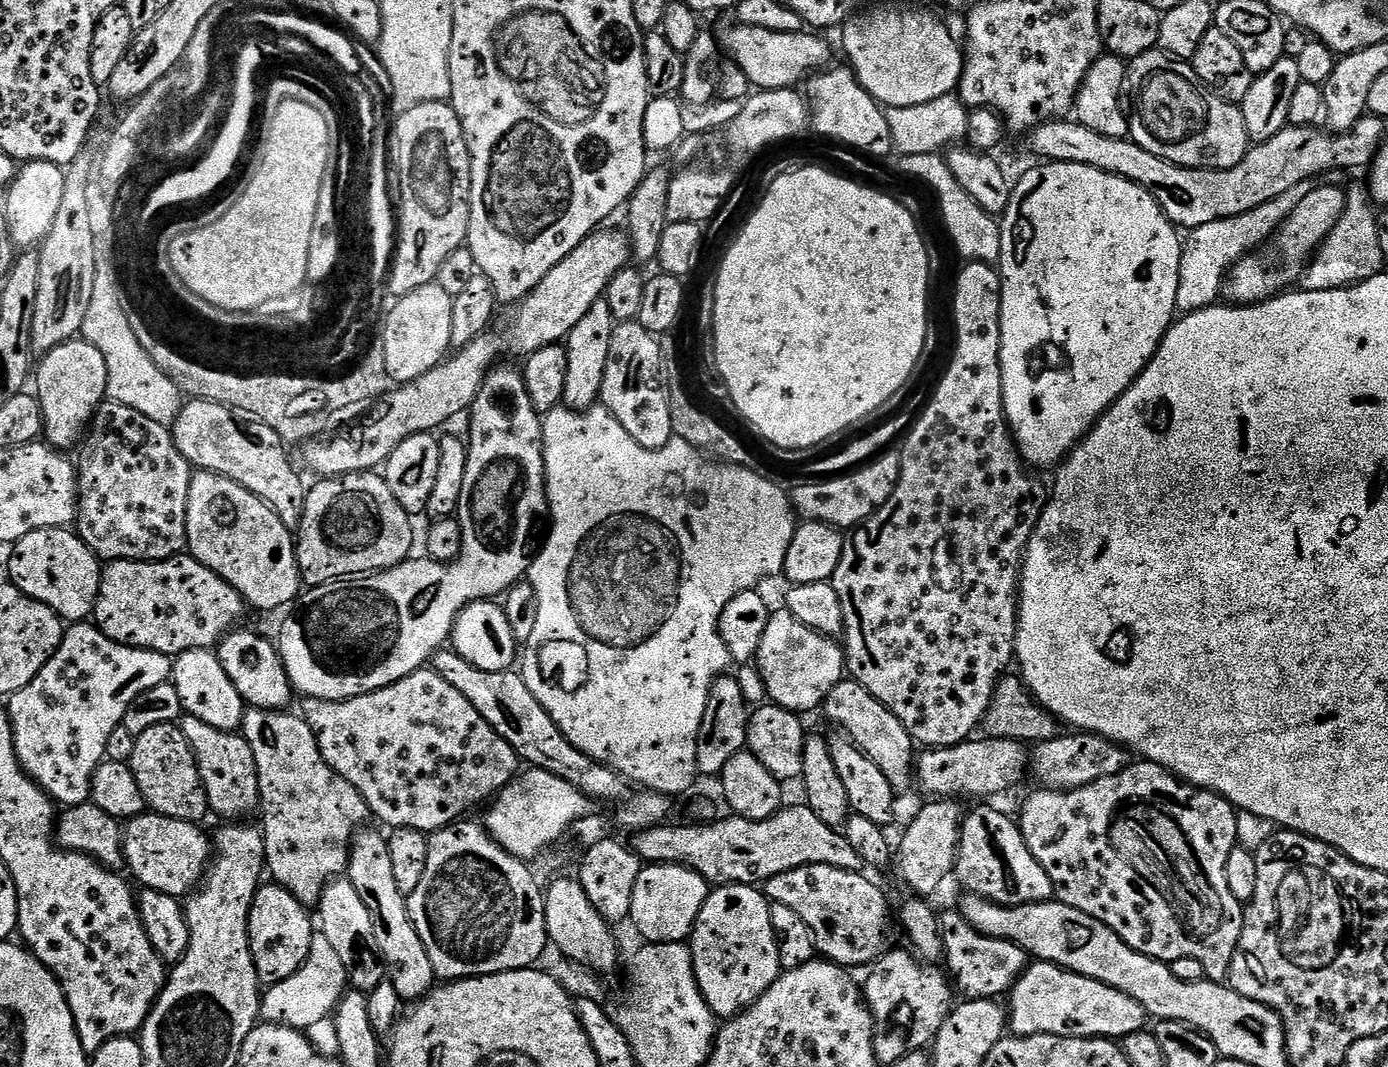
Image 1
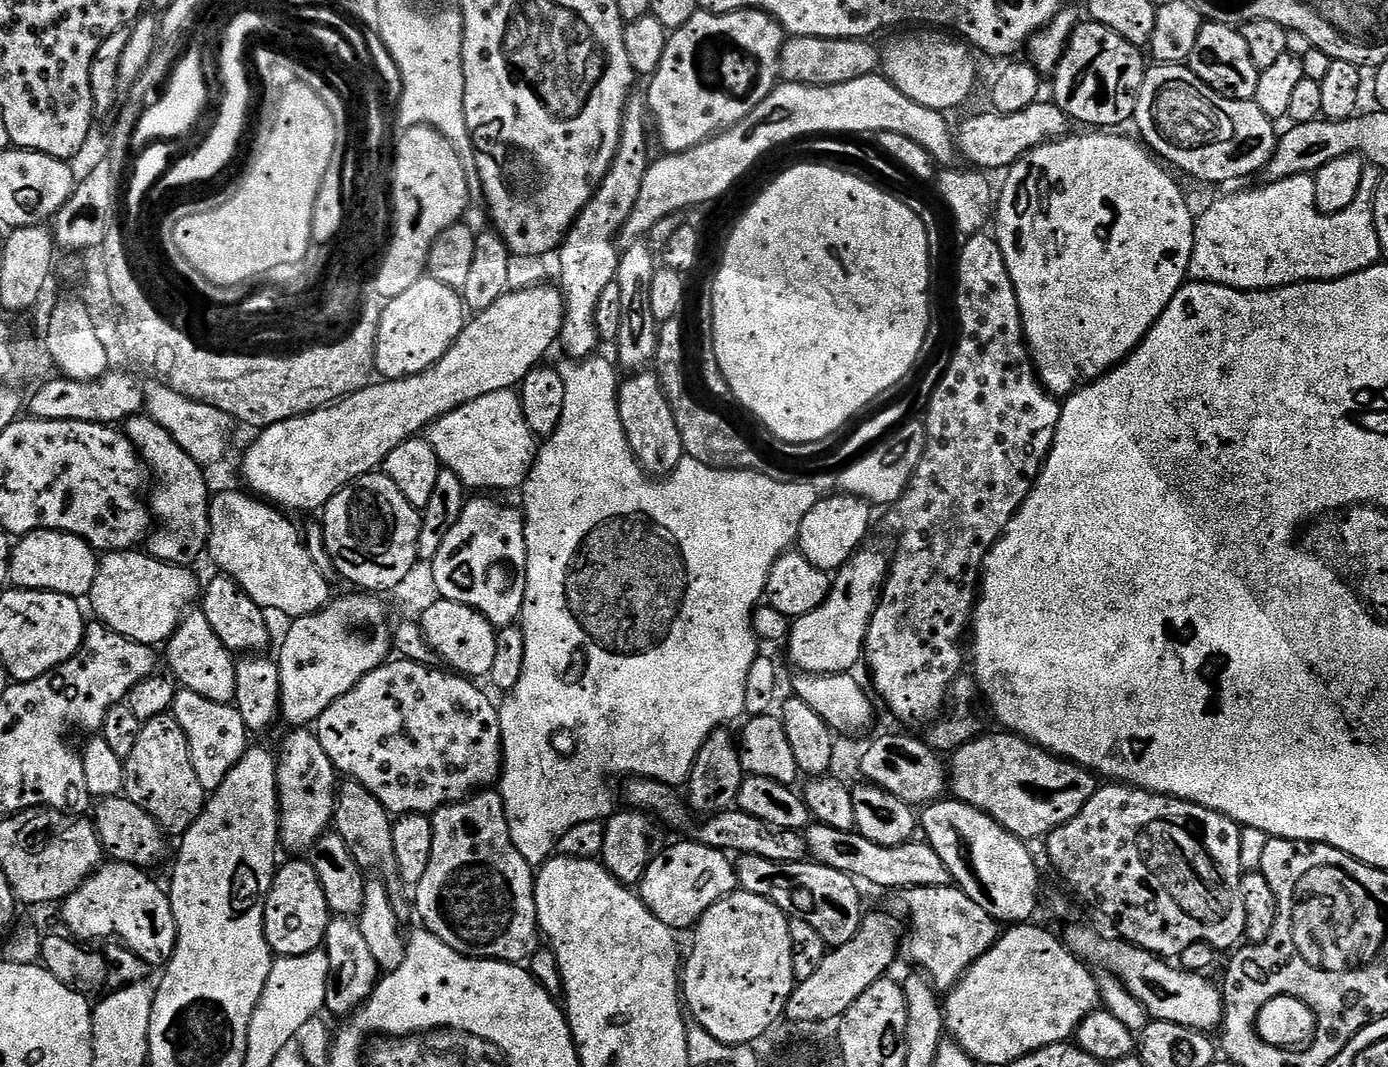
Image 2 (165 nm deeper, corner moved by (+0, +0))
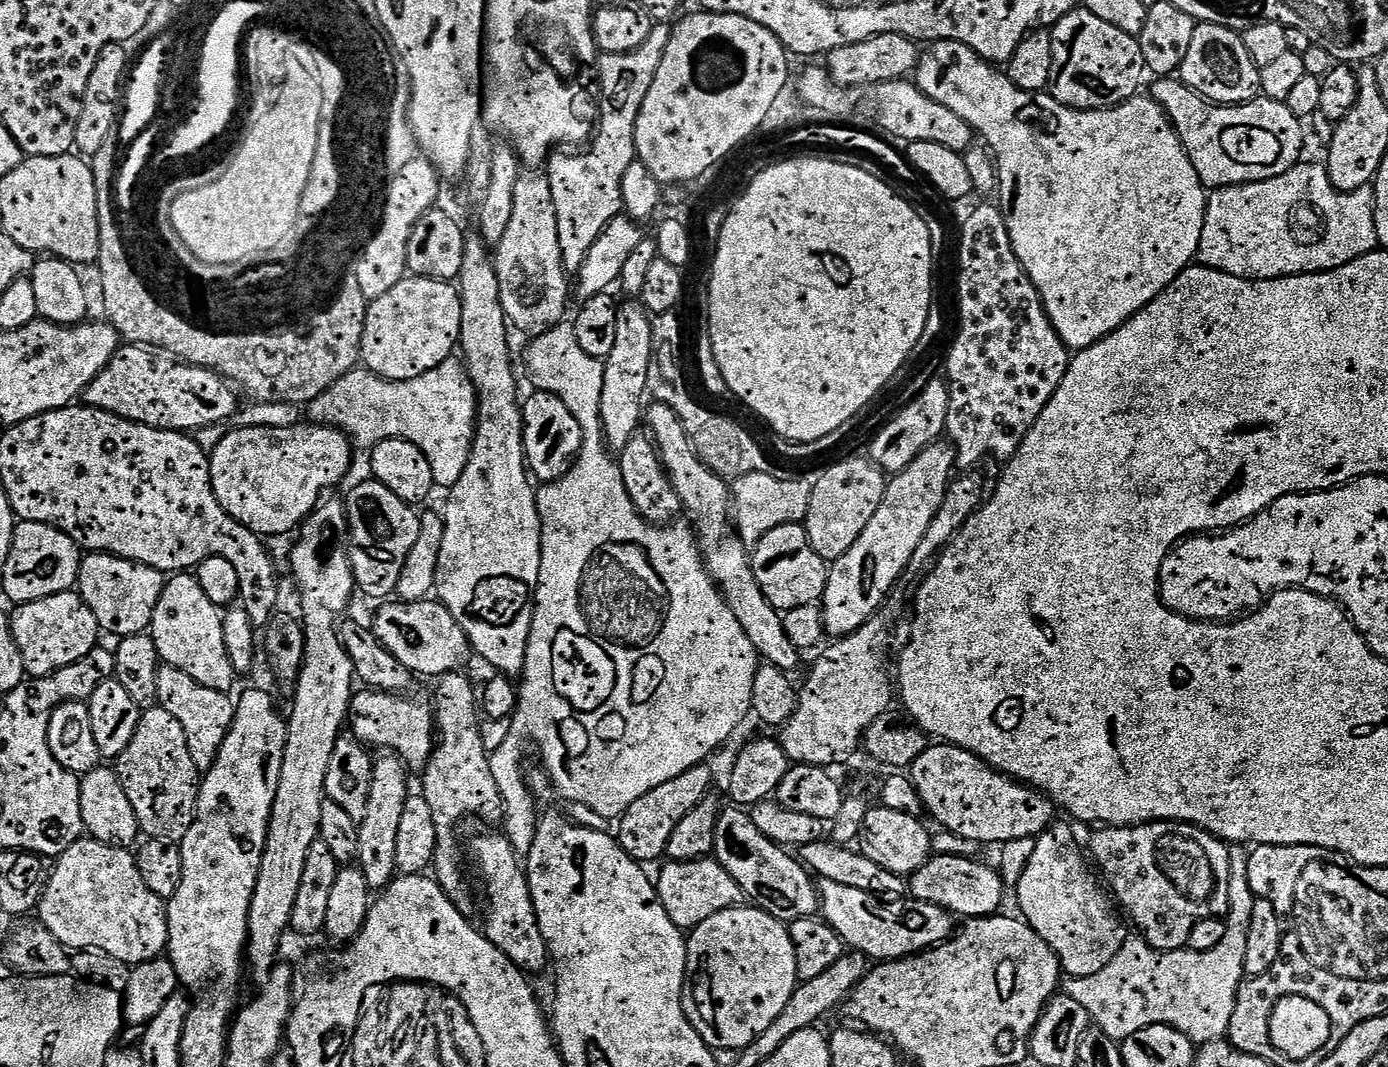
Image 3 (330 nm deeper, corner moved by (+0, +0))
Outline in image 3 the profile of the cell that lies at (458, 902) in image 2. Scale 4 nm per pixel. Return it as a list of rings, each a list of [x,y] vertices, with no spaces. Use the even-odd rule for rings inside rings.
[[[463,671],[447,672],[444,676],[439,677],[438,683],[440,684],[436,688],[436,700],[434,699],[434,715],[436,718],[436,727],[438,729],[438,743],[435,745],[432,759],[428,761],[426,767],[423,769],[422,775],[424,775],[424,788],[422,788],[422,794],[426,798],[426,802],[430,802],[430,810],[434,810],[434,824],[436,826],[436,858],[434,861],[434,876],[435,879],[440,881],[440,884],[444,887],[445,892],[452,897],[456,902],[457,908],[461,910],[468,910],[468,907],[472,904],[472,896],[464,889],[464,872],[460,869],[460,848],[456,845],[456,823],[463,818],[464,812],[480,812],[480,816],[484,820],[500,820],[504,810],[504,799],[502,794],[498,790],[498,782],[494,780],[494,774],[490,768],[490,748],[484,745],[484,732],[480,729],[480,720],[482,721],[482,708],[478,703],[478,688],[472,685],[472,680],[468,676],[464,676]]]

